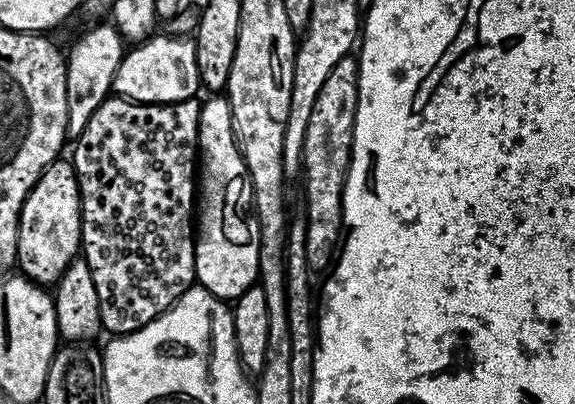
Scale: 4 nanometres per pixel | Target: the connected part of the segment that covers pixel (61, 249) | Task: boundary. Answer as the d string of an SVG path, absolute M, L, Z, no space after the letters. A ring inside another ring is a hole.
M68 159L51 161L42 171L38 183L30 191L20 212L20 234L16 244L16 261L23 276L44 287L55 286L71 261L77 260L80 243L80 188L76 182L76 169Z

